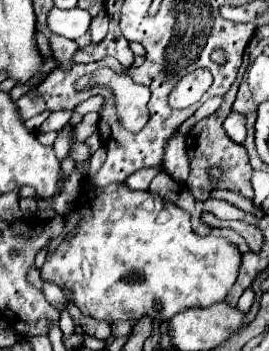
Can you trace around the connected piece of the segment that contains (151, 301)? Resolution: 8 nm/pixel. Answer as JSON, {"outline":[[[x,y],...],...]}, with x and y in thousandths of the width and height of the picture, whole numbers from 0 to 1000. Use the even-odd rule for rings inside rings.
{"outline":[[[461,521],[394,527],[394,538],[342,538],[327,573],[290,573],[305,595],[305,630],[290,635],[283,675],[253,692],[223,692],[164,761],[156,795],[253,818],[275,846],[268,863],[349,909],[401,920],[476,909],[506,915],[528,897],[572,903],[572,915],[639,909],[654,892],[714,875],[781,875],[840,852],[848,829],[877,806],[900,749],[892,709],[833,675],[736,675],[706,652],[706,613],[602,561],[550,544],[483,544]]]}

